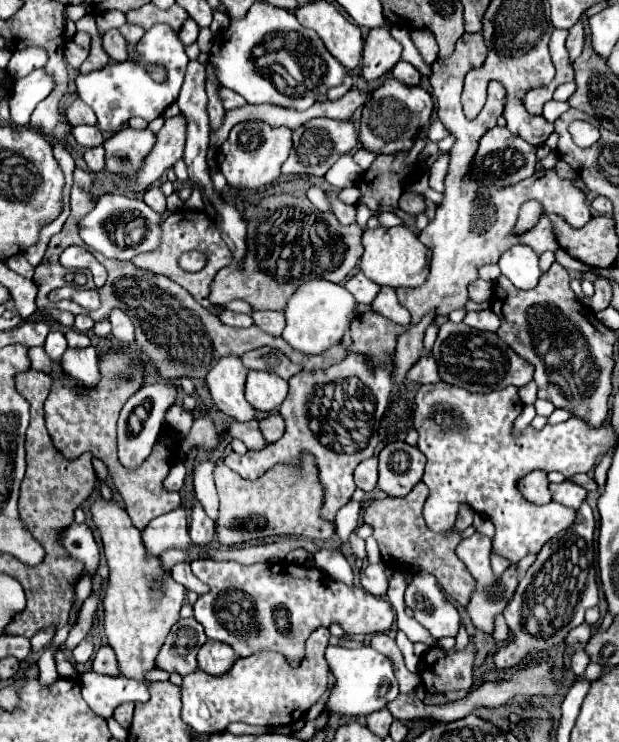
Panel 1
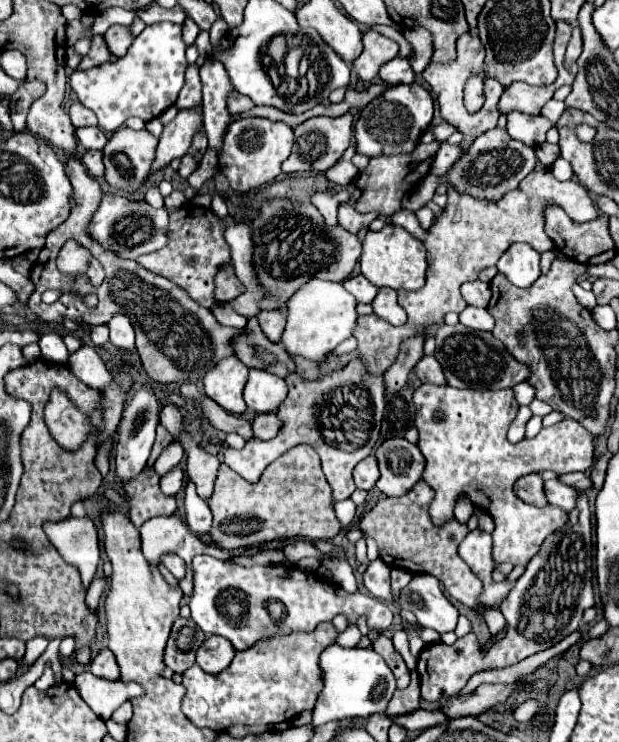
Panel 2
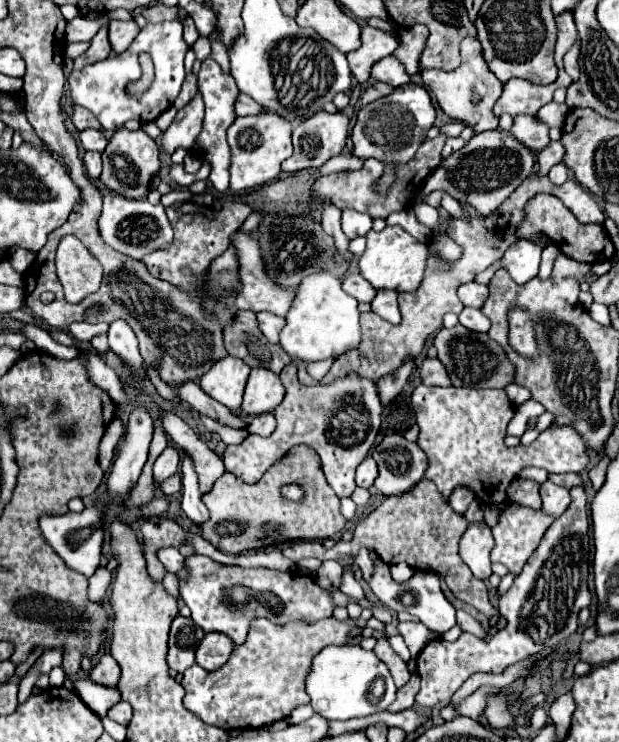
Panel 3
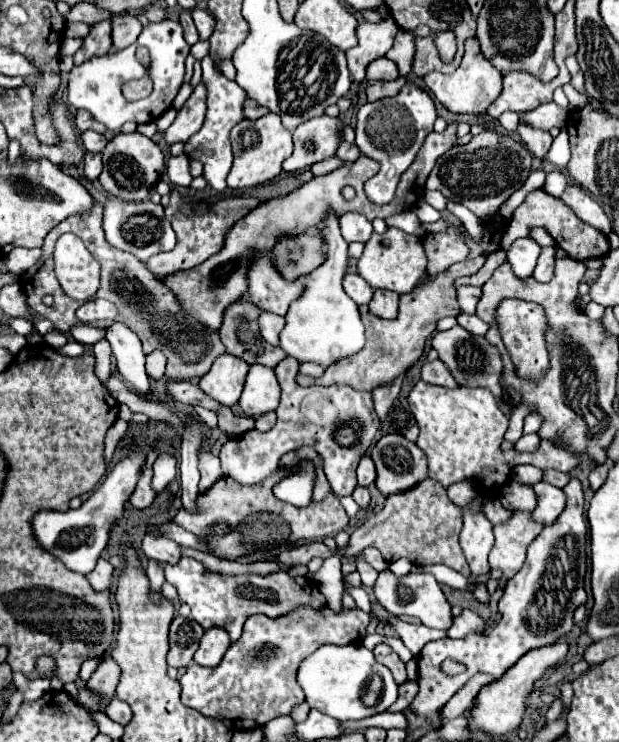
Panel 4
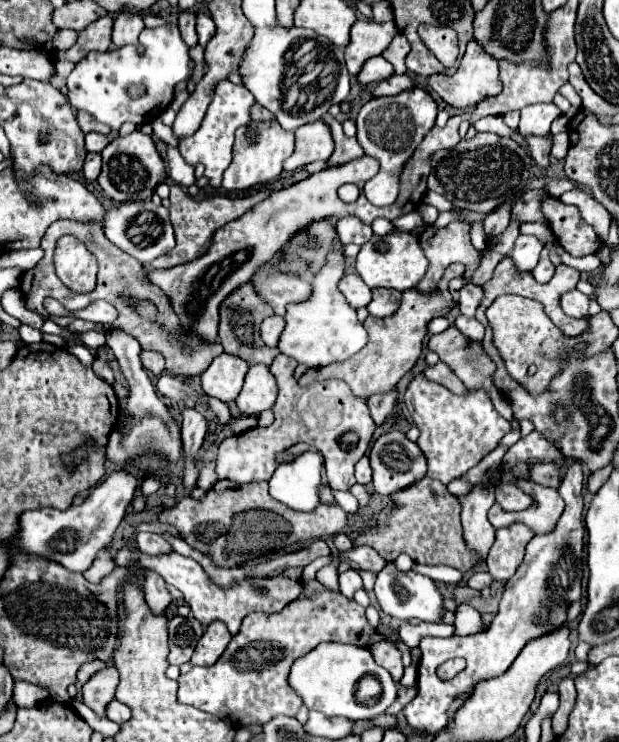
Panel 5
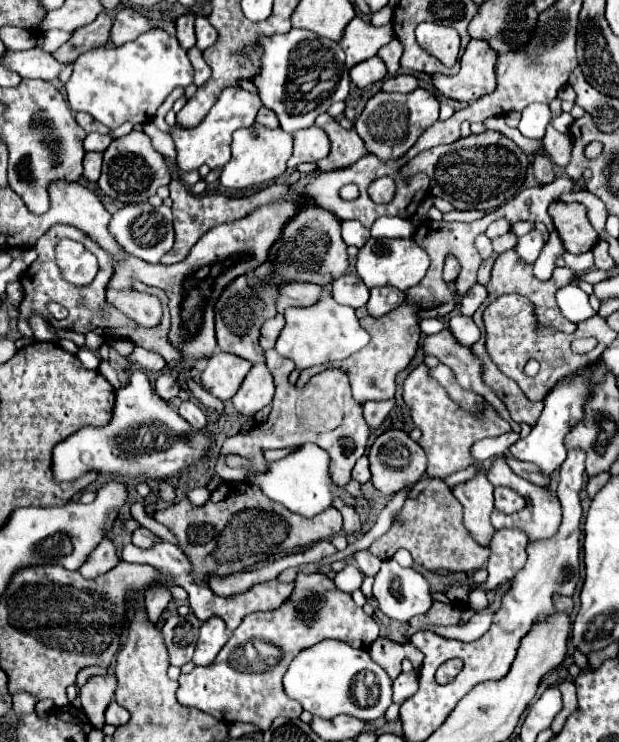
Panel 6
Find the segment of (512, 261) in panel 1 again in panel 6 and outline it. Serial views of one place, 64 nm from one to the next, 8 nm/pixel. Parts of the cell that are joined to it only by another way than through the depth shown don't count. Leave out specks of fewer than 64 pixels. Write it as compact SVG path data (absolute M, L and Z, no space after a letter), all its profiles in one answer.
M534 228L528 236L518 238L516 252L520 254L522 260L526 260L528 264L534 264L534 260L538 258L542 246L544 246L544 234L542 234L538 228Z

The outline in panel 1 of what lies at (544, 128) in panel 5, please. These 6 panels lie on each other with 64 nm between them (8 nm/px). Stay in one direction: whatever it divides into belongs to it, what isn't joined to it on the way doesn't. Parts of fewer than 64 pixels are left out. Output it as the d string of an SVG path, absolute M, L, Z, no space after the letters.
M550 100L548 104L544 104L544 112L542 112L542 116L544 116L546 120L554 122L554 120L556 120L560 114L564 114L568 108L570 108L570 106L568 106L566 102L556 102L556 100Z

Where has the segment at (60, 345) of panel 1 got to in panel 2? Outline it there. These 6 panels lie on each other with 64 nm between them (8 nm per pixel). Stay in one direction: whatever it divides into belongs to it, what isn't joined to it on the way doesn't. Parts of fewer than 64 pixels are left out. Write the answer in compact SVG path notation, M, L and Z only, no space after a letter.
M44 332L44 334L38 338L38 346L40 346L40 350L42 350L42 358L44 358L44 360L56 362L56 364L60 364L60 362L66 364L68 358L70 358L68 348L64 346L60 334L56 334L56 332Z

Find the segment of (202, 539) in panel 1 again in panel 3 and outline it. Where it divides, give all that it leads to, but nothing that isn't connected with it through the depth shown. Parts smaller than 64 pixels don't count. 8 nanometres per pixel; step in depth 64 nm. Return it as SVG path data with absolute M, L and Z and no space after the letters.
M184 452L180 460L180 476L182 476L182 510L194 524L200 524L208 518L208 510L200 500L202 494L198 490L198 474L188 452Z

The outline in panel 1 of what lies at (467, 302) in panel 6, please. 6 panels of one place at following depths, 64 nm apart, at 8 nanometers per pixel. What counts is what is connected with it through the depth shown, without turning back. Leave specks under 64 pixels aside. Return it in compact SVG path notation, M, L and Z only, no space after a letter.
M478 278L476 282L472 282L468 286L468 298L472 302L476 302L476 304L482 304L482 302L490 300L490 296L492 296L492 284L486 282L486 280L480 280Z

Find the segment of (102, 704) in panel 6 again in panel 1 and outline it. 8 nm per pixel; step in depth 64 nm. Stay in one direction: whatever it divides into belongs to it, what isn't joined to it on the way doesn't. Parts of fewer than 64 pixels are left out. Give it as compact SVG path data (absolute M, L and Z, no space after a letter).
M102 644L102 648L96 652L94 660L92 660L92 670L98 674L106 674L106 676L118 676L118 662L116 662L116 654L108 644Z

